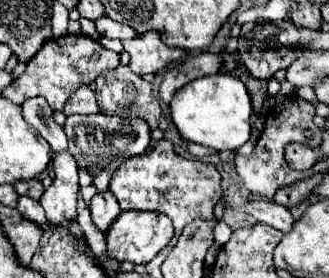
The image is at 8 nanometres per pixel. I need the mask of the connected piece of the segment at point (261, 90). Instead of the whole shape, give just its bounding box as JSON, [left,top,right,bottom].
[241,73,267,115]

